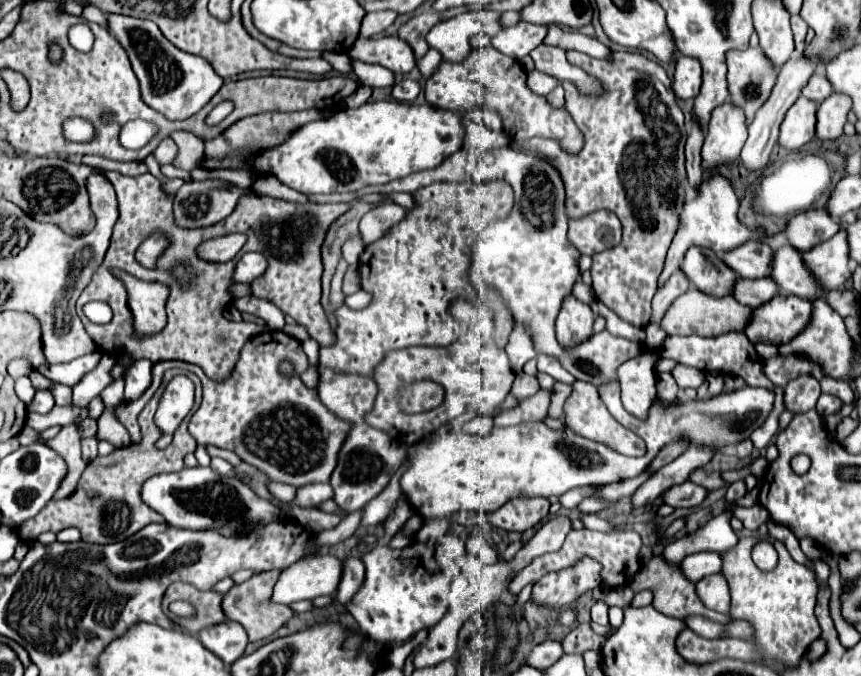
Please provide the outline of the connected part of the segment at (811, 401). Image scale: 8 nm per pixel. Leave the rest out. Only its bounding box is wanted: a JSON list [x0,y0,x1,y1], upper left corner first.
[786,375,820,413]

